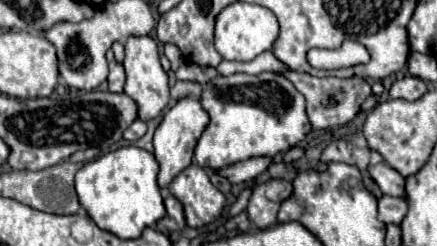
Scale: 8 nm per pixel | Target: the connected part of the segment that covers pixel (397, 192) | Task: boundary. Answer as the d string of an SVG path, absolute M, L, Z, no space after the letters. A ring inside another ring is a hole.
M378 163L378 165L368 165L368 173L370 177L378 183L380 191L384 195L392 195L392 197L404 197L404 177L394 171L390 165L386 163Z

